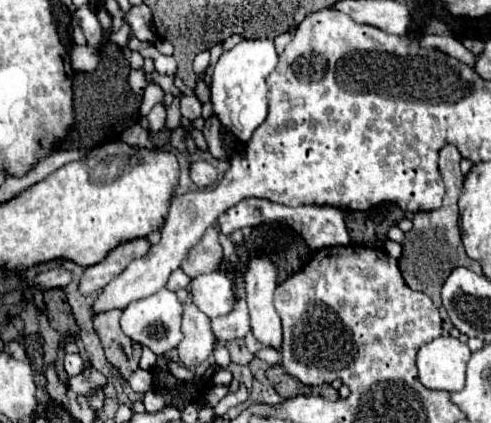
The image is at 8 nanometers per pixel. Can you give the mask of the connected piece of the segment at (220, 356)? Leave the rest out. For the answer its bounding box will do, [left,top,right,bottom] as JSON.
[214,340,231,368]

